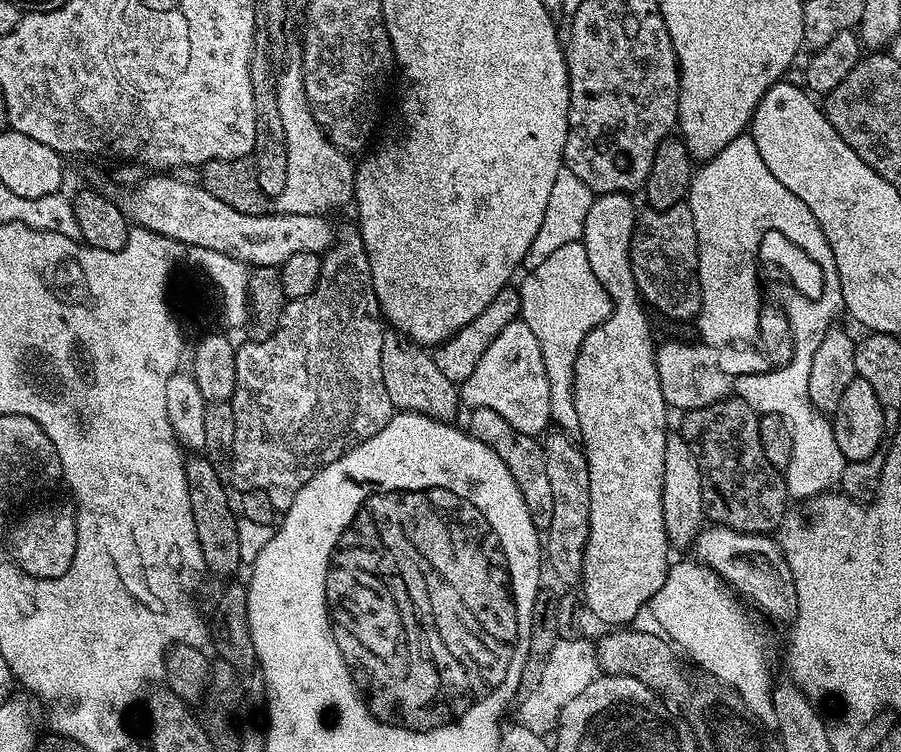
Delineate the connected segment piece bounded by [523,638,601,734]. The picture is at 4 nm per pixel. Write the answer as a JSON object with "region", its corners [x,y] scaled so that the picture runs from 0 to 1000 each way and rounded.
{"region":[[[653,848],[620,851],[615,864],[610,864],[610,875],[606,875],[606,886],[595,906],[596,912],[590,930],[582,938],[580,968],[600,976],[616,975],[624,944],[628,944],[630,935],[642,928],[642,923],[646,923],[646,918],[650,918],[650,912],[655,912],[655,907],[659,907],[665,898],[666,875],[660,855],[657,858]]]}

